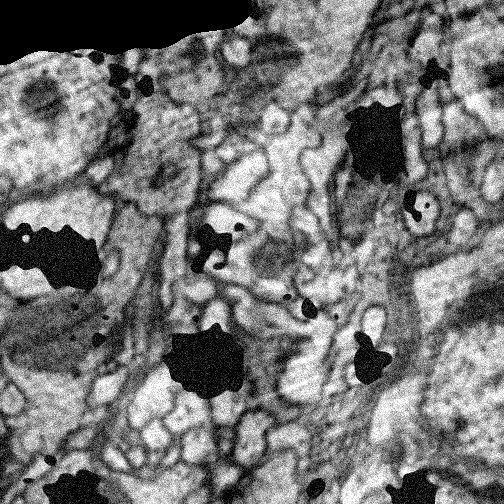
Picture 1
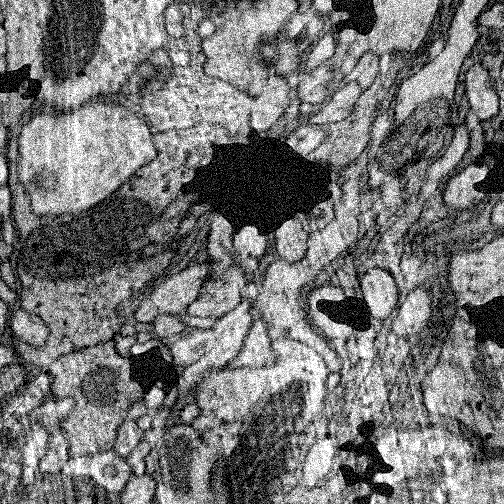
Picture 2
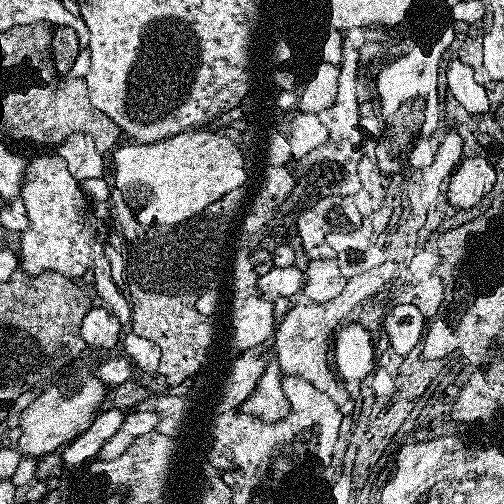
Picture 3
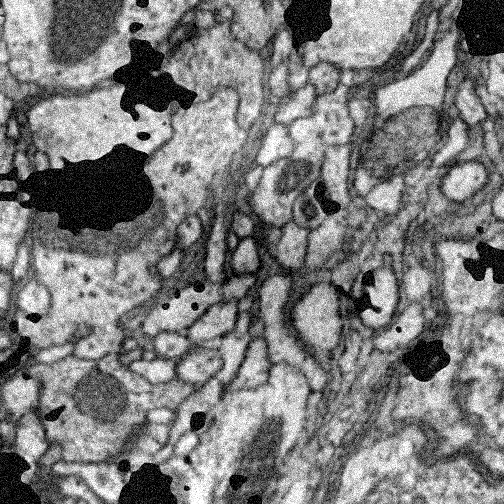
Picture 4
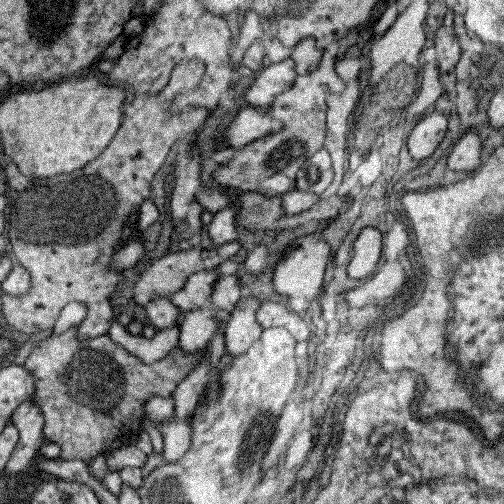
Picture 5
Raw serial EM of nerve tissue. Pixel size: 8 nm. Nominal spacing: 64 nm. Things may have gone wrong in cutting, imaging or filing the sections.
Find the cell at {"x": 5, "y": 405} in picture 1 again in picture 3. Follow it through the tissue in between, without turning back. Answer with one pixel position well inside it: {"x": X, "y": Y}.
{"x": 145, "y": 354}

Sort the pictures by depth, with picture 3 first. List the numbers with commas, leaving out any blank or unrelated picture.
3, 2, 4, 5, 1

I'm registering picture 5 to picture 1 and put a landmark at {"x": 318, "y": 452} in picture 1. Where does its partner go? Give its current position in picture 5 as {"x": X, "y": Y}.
{"x": 312, "y": 341}

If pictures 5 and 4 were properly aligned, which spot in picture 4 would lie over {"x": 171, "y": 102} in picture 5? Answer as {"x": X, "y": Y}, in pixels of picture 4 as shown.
{"x": 210, "y": 121}

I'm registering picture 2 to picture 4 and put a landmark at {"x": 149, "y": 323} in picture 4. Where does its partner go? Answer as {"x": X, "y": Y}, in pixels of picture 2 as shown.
{"x": 145, "y": 306}

